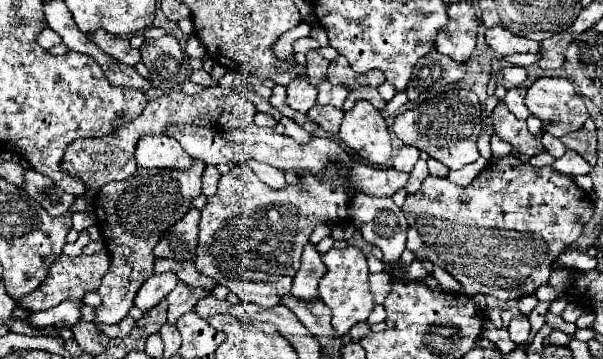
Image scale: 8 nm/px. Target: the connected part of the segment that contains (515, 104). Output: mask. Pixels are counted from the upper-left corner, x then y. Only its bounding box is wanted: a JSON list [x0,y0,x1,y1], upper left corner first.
[505,87,529,119]

